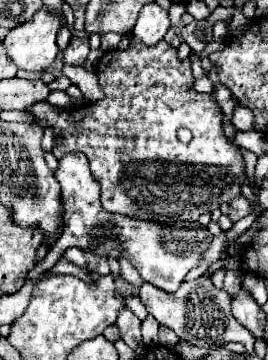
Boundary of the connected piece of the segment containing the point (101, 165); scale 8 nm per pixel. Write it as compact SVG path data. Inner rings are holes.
M132 38L126 50L110 50L98 62L96 76L104 90L104 100L74 110L56 110L48 102L36 102L36 106L28 110L36 116L40 126L54 126L56 136L62 136L54 148L56 158L62 158L70 150L86 154L92 176L102 188L100 198L104 210L148 222L194 222L202 214L214 212L220 204L232 202L240 196L246 178L244 156L240 154L240 148L226 138L222 130L222 110L212 94L200 94L194 90L190 60L192 54L186 60L180 60L176 48L164 40L156 46L144 46L138 38ZM182 128L192 134L188 142L182 142L178 136Z

